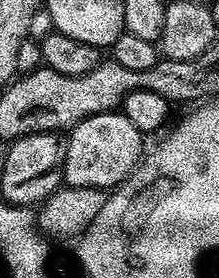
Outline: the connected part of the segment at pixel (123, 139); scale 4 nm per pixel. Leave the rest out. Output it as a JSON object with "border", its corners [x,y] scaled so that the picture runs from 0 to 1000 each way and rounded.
{"border":[[[507,403],[420,417],[315,471],[301,576],[274,601],[279,637],[301,669],[342,669],[370,683],[484,691],[534,676],[607,626],[616,597],[653,565],[648,511],[658,489],[571,410]]]}

